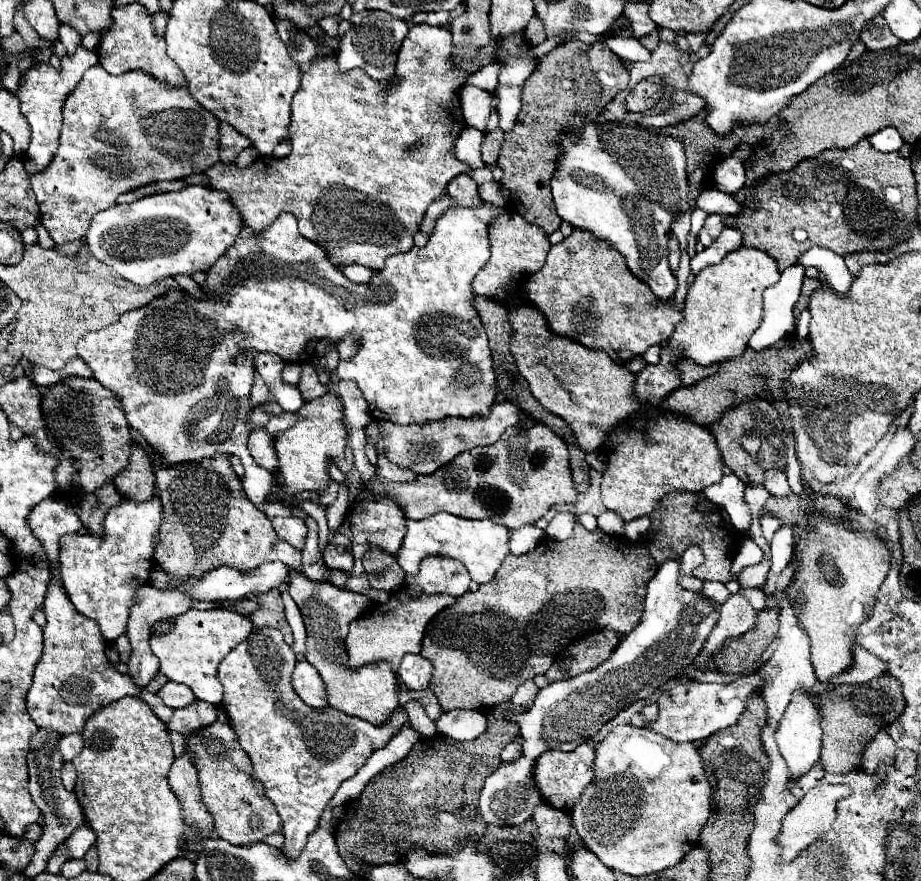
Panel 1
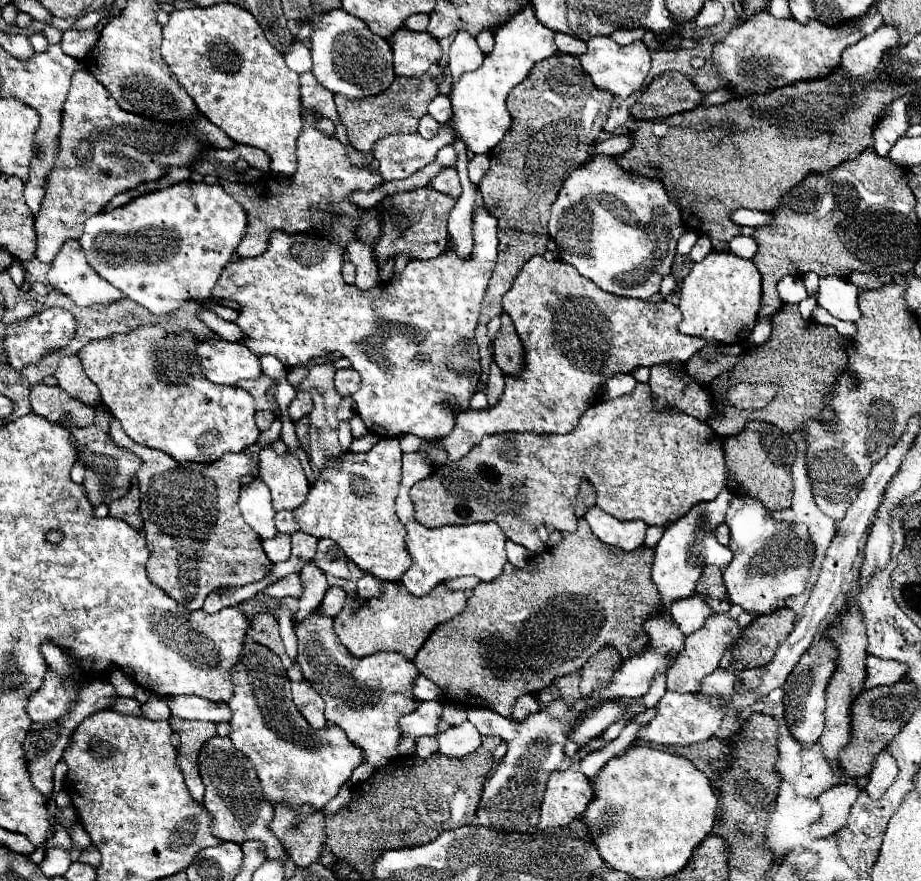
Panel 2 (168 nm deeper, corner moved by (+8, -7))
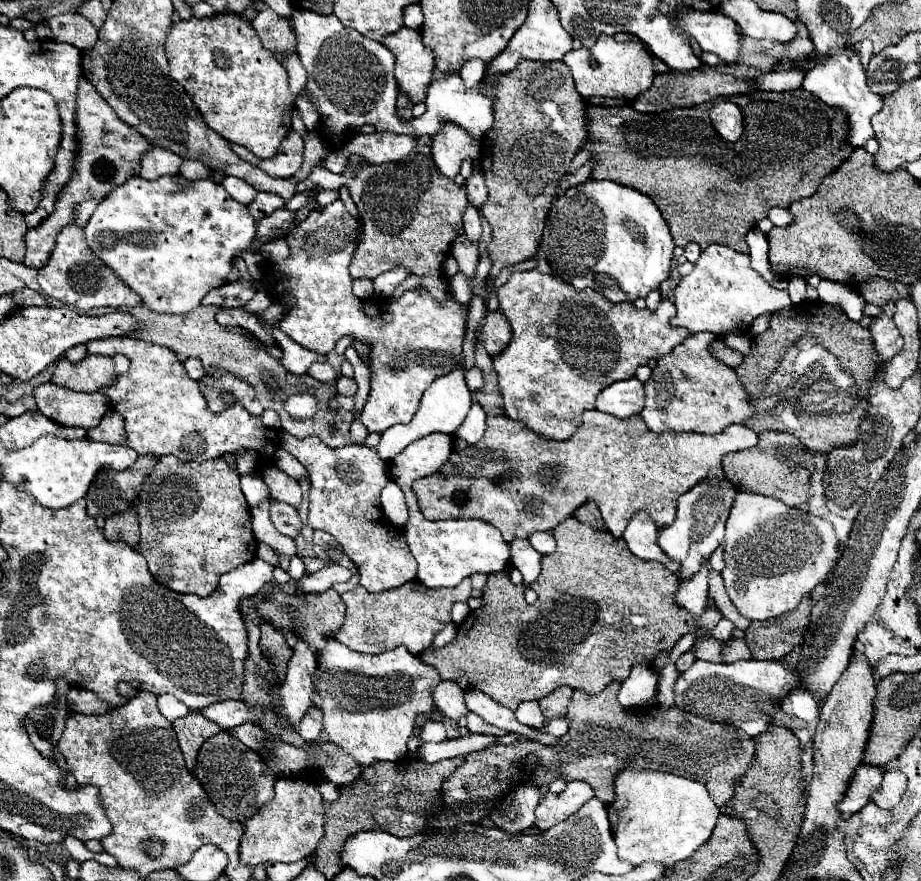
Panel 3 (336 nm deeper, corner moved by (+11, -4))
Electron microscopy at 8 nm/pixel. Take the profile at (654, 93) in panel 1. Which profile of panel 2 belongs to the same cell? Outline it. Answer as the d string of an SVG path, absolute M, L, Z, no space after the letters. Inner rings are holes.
M667 71L657 75L631 107L635 119L665 119L679 111L691 111L703 101L703 93L691 85L691 77Z

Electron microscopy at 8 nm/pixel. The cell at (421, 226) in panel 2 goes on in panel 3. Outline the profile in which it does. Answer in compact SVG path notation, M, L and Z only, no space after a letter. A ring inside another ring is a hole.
M420 136L416 150L412 150L410 158L404 158L404 162L366 164L356 170L346 166L344 174L314 166L308 178L296 182L296 192L306 192L314 186L320 186L322 190L346 186L350 190L364 222L364 238L350 262L352 278L376 278L394 266L406 266L412 274L424 276L420 286L430 290L430 294L444 298L448 284L446 276L440 274L440 268L450 254L452 232L462 224L468 198L466 190L458 188L454 180L444 178L436 170L430 156L430 144L432 136Z

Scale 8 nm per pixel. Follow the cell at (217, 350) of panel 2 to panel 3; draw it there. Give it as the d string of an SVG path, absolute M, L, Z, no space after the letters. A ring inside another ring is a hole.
M188 358L188 360L184 362L184 366L186 366L186 372L188 372L188 376L190 376L192 380L202 380L202 378L206 376L206 370L204 370L200 358Z

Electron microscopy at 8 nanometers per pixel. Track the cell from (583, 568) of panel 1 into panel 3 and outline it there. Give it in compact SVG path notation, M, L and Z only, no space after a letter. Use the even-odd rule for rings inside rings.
M568 518L556 526L556 542L556 552L542 558L542 572L536 582L532 582L532 588L538 592L536 604L528 604L524 600L526 586L514 586L506 570L488 574L488 582L482 590L484 604L472 610L456 628L452 642L444 648L426 648L418 654L420 660L436 668L442 680L466 678L470 688L482 690L494 702L510 710L516 710L516 706L524 700L540 700L562 684L580 688L586 694L598 694L610 678L622 682L630 674L632 666L652 666L658 652L670 652L682 634L698 632L698 628L702 628L702 632L698 634L694 646L696 658L722 662L722 642L702 638L704 632L712 630L722 618L720 610L708 608L700 620L688 616L686 610L674 602L678 578L660 562L634 556L622 538L614 538L610 532L594 530L576 518Z

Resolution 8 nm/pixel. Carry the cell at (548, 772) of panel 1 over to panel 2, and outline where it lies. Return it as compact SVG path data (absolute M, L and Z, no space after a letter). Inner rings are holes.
M569 739L565 747L565 755L573 759L573 765L567 771L555 771L549 777L537 829L569 825L569 821L579 817L587 809L587 803L593 799L591 783L579 771L579 745Z

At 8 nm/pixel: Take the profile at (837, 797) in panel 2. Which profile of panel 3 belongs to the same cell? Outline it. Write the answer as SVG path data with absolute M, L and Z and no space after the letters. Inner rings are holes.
M860 764L852 774L842 800L836 802L838 812L844 816L856 814L862 806L870 802L870 794L880 786L880 782L882 782L882 768Z

